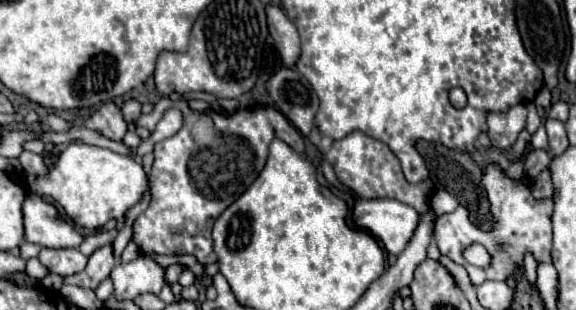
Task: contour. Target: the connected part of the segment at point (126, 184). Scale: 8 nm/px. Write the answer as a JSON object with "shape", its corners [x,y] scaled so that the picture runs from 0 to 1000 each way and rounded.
{"shape":[[[123,458],[89,535],[89,555],[54,594],[54,619],[95,639],[130,723],[155,742],[175,735],[193,703],[210,703],[255,613],[259,574],[241,523],[227,503],[203,497],[189,477],[155,471],[148,458]]]}

